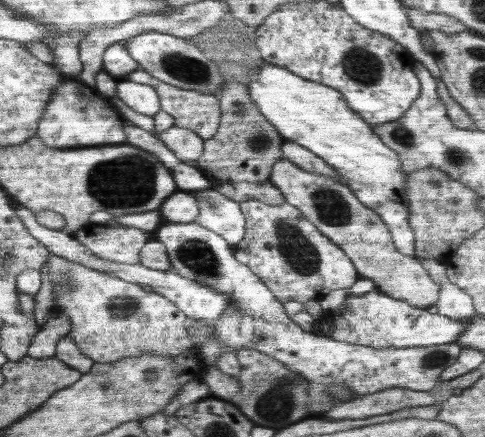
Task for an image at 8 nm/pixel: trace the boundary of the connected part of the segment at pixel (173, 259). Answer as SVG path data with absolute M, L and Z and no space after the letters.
M196 221L184 224L163 222L157 236L165 244L170 271L184 280L210 286L227 296L227 310L217 320L208 321L215 328L216 340L234 351L249 348L267 354L311 382L345 384L358 395L396 387L432 392L440 386L440 373L455 363L462 350L460 343L379 349L334 340L315 332L307 333L286 315L283 303L274 298L250 268L234 258L233 247L217 232L200 226Z

